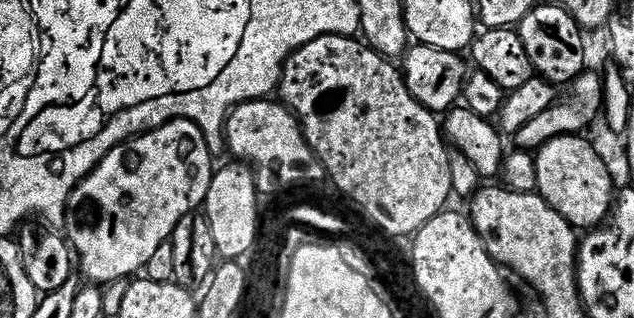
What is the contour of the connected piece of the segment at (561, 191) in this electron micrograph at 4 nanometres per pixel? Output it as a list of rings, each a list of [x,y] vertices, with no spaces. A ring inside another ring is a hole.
[[[582,135],[557,137],[537,150],[535,161],[537,193],[578,231],[593,231],[609,218],[616,200],[610,169]]]

